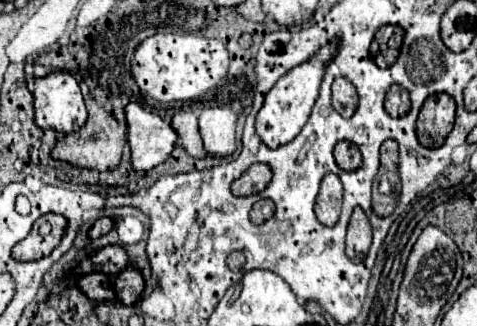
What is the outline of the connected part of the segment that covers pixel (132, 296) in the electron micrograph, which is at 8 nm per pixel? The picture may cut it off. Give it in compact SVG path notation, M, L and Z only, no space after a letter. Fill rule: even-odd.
M125 267L115 279L113 279L113 287L115 287L115 295L121 303L125 305L135 305L143 293L143 277L139 273L139 269L135 267Z

